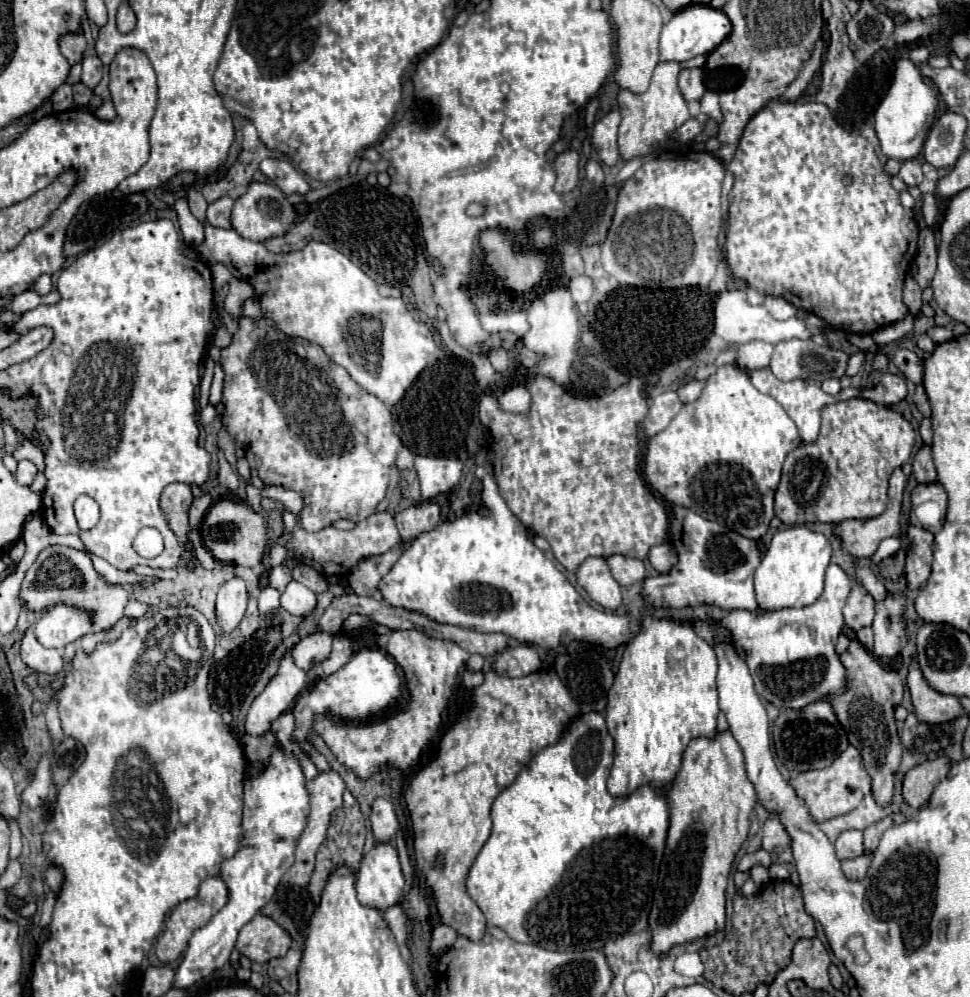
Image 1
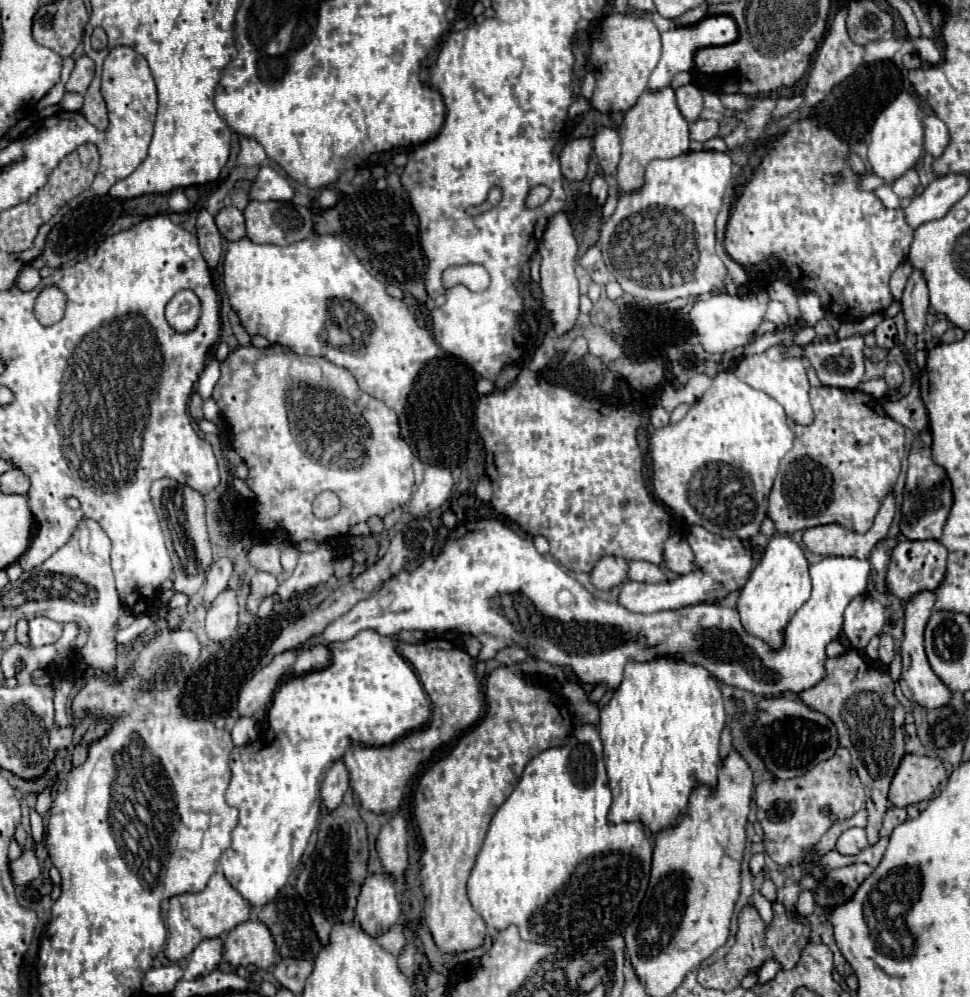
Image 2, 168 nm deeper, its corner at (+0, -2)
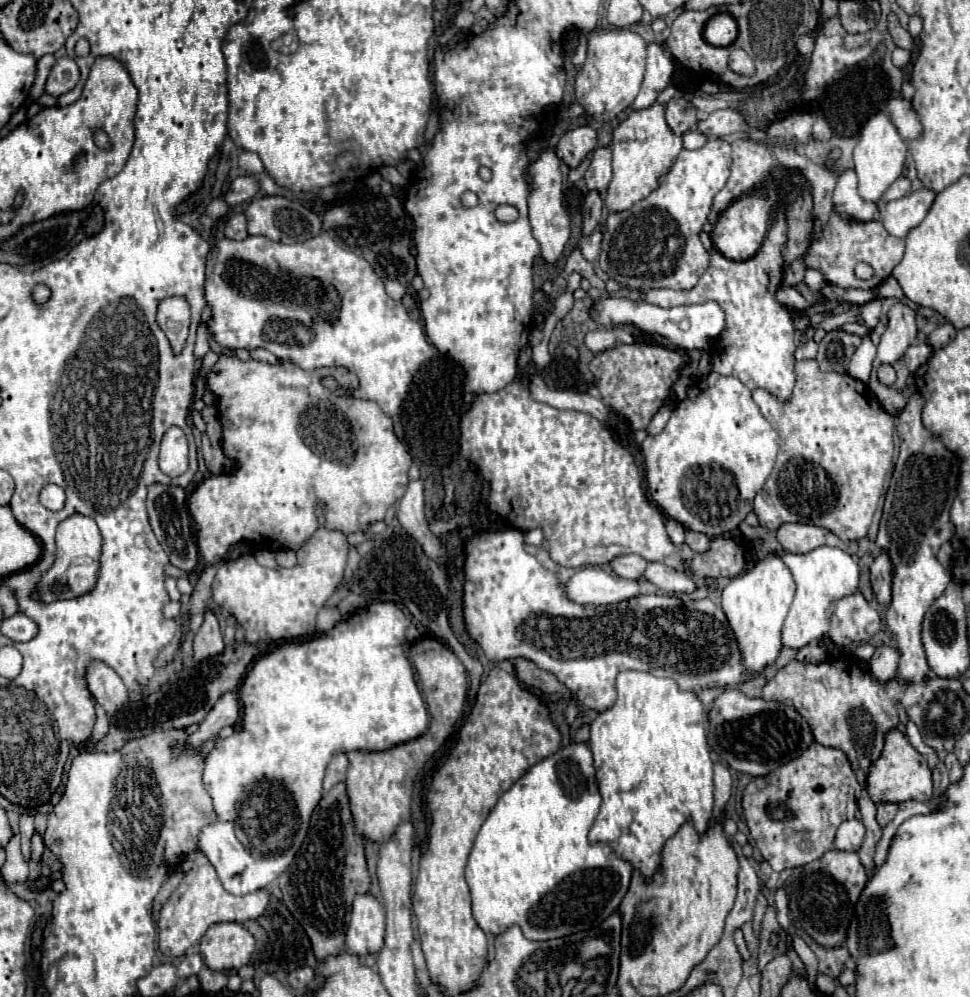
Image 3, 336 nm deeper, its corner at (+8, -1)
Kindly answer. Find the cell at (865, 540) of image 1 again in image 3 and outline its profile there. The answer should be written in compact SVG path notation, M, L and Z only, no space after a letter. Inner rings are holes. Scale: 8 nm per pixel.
M783 523L777 529L777 541L789 553L807 553L821 545L839 547L851 555L857 553L857 543L851 543L851 541L845 543L837 535L833 535L831 531L827 531L823 527L803 525L803 523Z

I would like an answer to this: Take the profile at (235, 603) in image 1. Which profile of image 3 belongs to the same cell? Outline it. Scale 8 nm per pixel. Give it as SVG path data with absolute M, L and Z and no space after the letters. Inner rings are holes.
M209 611L209 613L205 613L205 621L203 621L199 633L195 635L193 657L195 657L195 661L205 661L205 659L211 659L221 653L223 653L221 627L219 627L215 613Z

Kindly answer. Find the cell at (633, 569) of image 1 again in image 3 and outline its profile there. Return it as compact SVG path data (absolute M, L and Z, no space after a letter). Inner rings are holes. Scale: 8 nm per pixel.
M649 563L645 579L667 593L693 593L699 587L699 581L695 581L691 575L679 573L663 563Z

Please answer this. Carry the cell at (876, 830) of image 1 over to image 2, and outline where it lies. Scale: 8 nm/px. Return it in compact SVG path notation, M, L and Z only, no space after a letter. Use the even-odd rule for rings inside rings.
M889 808L889 812L885 814L885 820L883 820L883 826L879 830L879 836L889 836L893 832L893 828L897 824L901 824L905 818L907 818L907 812L903 808Z

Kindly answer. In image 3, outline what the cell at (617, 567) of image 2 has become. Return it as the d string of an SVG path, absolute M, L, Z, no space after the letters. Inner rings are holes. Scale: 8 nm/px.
M621 555L611 561L611 567L619 577L641 581L643 571L647 567L647 559L643 559L641 555Z

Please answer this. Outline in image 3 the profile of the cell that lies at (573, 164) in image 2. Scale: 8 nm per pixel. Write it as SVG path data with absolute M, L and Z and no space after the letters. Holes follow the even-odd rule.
M589 125L569 129L557 143L557 155L569 167L577 167L597 145L597 131Z

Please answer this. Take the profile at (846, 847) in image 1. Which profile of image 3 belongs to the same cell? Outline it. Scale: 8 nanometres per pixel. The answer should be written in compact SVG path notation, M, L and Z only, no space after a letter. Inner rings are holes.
M849 819L843 821L837 837L835 837L835 849L843 849L843 851L859 851L861 843L865 837L865 825L859 819Z

